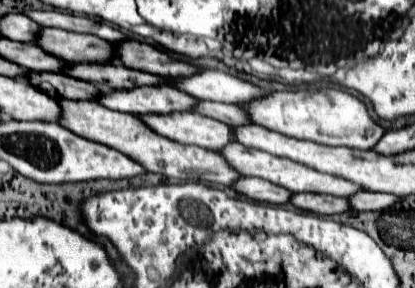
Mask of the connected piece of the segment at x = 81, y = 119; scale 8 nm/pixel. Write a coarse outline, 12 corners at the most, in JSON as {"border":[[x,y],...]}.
{"border":[[58,101],[58,125],[148,173],[228,187],[226,161],[96,101]]}

